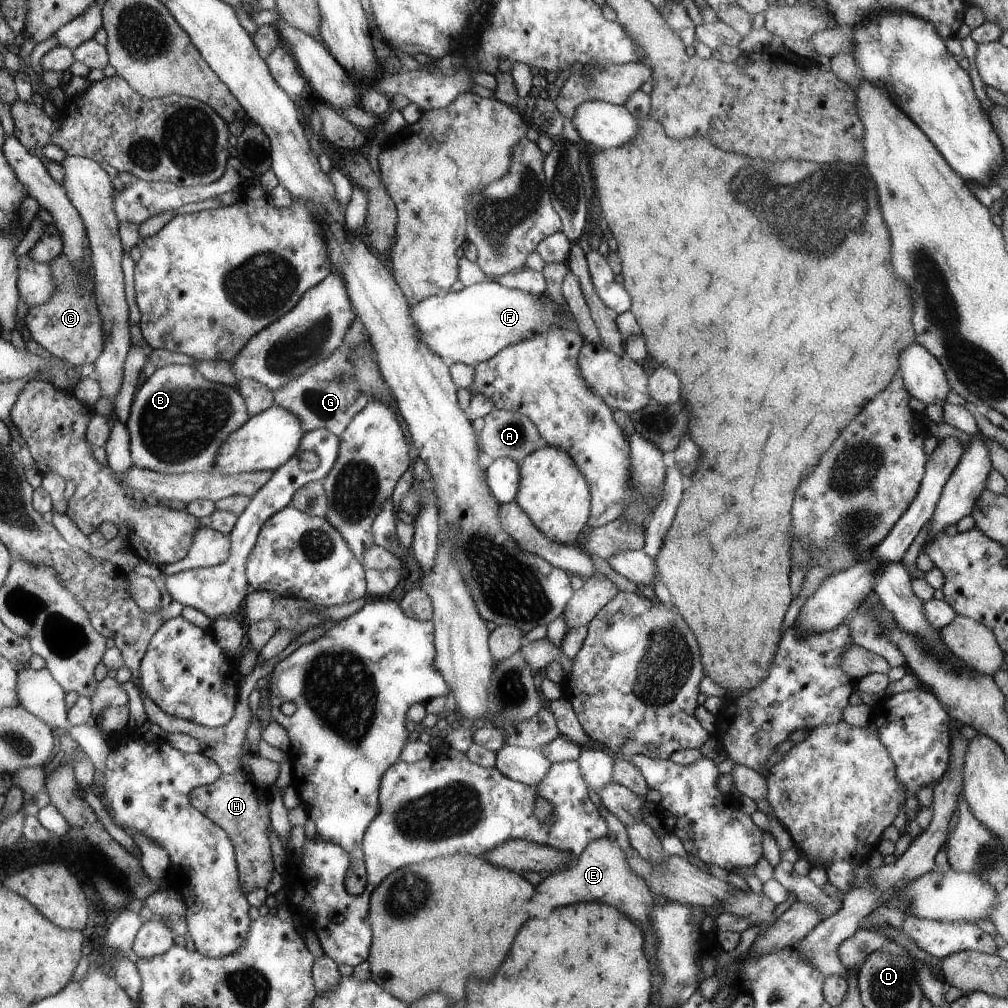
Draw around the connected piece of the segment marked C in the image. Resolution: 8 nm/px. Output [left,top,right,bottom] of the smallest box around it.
[24,255,106,368]

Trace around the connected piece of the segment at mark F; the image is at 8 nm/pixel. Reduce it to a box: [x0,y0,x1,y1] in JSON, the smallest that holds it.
[410,281,571,365]

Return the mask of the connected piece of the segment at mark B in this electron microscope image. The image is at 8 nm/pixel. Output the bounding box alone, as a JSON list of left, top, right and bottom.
[125,364,249,474]

